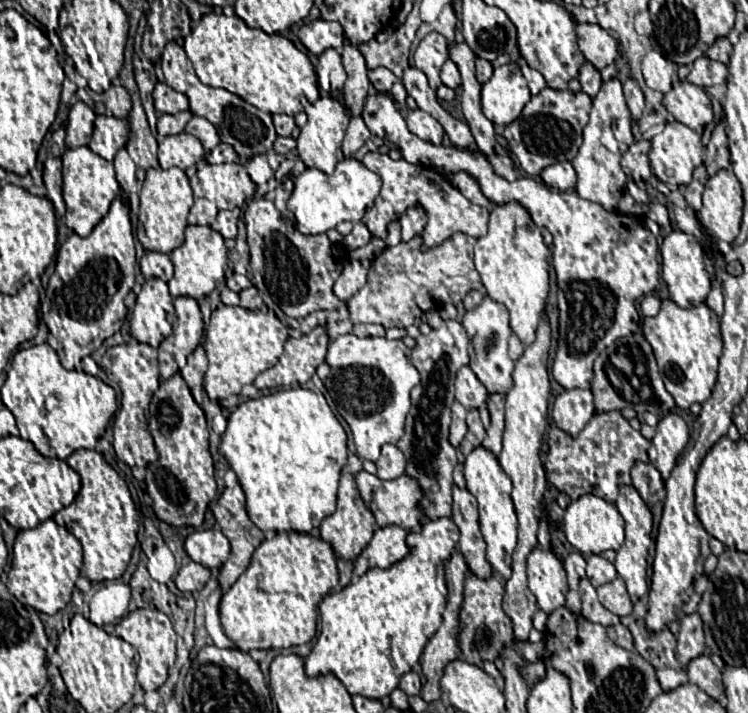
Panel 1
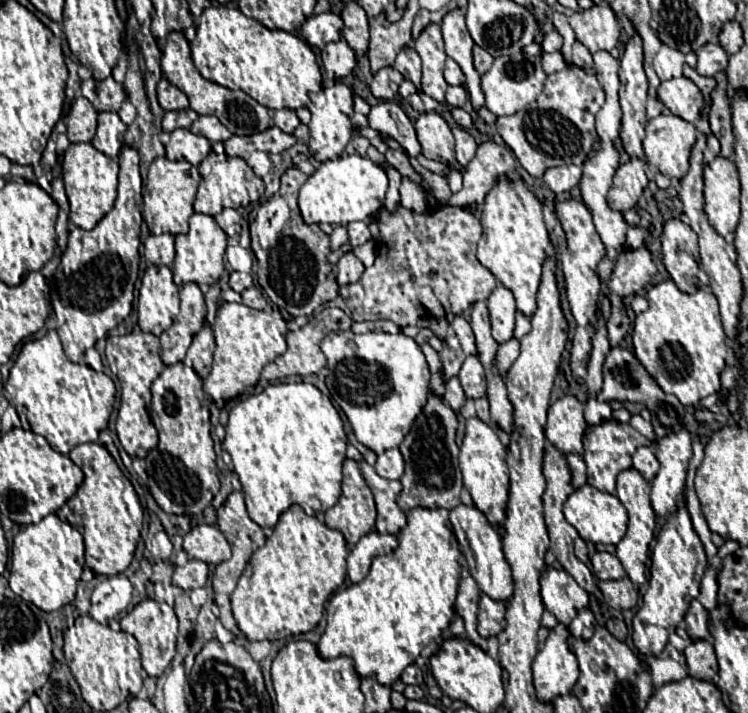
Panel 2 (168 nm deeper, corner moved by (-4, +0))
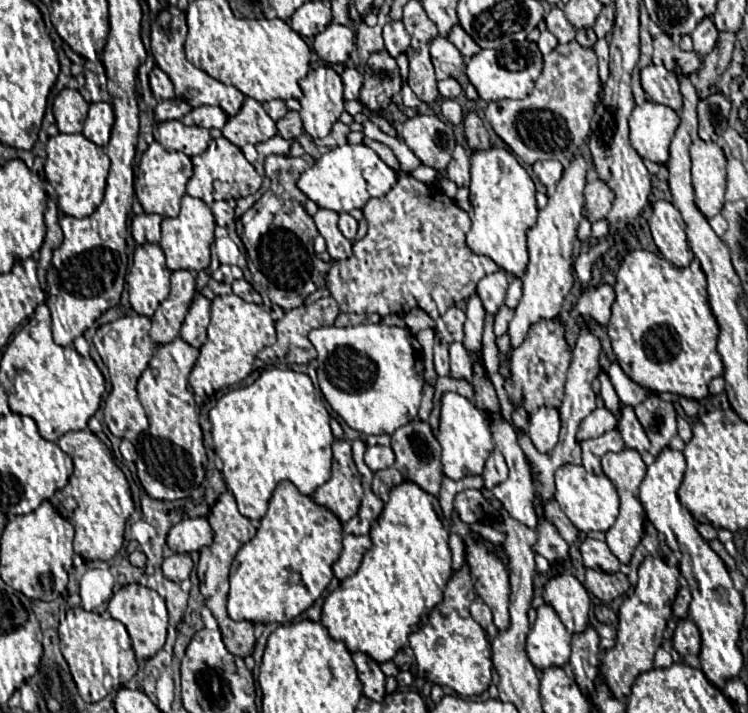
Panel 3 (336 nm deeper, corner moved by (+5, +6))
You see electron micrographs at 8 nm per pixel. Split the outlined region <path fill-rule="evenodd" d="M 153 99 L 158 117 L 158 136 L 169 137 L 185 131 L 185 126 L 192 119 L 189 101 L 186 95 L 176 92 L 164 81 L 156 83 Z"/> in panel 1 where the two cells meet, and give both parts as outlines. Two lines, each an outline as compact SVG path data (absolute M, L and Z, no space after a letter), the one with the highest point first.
M164 81L156 83L153 99L158 114L178 114L178 112L189 111L189 101L186 95L176 92Z
M191 111L178 112L178 114L161 113L157 120L159 138L182 133L190 119L192 119Z

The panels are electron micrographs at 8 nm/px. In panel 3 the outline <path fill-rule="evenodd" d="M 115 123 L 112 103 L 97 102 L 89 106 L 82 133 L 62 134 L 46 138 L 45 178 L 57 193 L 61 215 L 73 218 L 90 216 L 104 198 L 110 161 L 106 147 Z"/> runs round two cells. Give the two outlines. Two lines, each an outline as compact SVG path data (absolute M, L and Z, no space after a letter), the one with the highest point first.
M97 102L89 106L87 118L83 127L83 136L96 146L107 147L111 129L115 123L112 103Z
M83 133L62 134L45 140L45 178L57 193L61 215L73 218L90 216L104 198L110 161L106 149L87 140Z

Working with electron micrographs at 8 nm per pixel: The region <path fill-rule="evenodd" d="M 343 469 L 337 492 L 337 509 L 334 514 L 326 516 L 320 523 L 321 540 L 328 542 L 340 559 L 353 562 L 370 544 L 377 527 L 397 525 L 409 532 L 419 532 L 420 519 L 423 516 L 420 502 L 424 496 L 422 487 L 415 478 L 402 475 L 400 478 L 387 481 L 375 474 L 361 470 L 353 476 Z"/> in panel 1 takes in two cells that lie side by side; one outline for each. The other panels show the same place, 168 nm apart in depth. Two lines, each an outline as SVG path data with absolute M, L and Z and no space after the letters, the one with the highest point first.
M346 468L343 469L337 492L337 509L334 514L330 514L330 516L326 516L322 520L319 528L321 540L328 542L332 546L335 555L340 559L353 562L360 556L364 548L370 544L374 531L377 529L377 524L374 515L360 497L355 476L350 473Z
M361 470L355 475L355 482L360 497L376 519L377 527L385 528L385 526L397 525L409 532L419 532L421 529L420 519L423 516L420 502L424 492L422 492L418 480L408 475L402 475L391 481L381 480L377 475Z

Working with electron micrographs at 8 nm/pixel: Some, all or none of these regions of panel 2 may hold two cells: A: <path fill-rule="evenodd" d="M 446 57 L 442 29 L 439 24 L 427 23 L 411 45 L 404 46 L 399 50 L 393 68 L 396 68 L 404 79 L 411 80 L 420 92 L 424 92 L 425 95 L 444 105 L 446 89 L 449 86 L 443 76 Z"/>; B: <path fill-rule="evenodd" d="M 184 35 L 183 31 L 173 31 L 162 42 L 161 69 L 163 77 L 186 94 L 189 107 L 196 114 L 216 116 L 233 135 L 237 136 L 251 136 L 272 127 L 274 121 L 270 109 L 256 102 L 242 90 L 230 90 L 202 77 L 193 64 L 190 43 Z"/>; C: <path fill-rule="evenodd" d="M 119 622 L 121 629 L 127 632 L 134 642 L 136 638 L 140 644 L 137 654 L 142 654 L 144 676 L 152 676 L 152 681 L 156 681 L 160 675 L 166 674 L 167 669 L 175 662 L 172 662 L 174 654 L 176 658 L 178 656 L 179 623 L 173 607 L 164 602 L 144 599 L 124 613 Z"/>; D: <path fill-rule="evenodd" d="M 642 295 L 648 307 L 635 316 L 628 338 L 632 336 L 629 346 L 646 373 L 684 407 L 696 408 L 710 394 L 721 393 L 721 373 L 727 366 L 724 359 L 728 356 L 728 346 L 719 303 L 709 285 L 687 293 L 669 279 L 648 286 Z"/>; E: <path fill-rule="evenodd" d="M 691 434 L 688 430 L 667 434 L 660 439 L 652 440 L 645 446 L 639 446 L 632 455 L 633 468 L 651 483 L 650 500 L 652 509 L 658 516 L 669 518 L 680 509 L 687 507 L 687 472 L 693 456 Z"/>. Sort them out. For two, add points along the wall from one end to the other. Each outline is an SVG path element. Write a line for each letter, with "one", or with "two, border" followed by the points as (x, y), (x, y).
A: two, border (412, 44), (412, 47), (419, 56), (421, 66), (421, 77), (418, 87)
B: one
C: one
D: one
E: two, border (655, 440), (655, 455), (659, 467), (650, 482)

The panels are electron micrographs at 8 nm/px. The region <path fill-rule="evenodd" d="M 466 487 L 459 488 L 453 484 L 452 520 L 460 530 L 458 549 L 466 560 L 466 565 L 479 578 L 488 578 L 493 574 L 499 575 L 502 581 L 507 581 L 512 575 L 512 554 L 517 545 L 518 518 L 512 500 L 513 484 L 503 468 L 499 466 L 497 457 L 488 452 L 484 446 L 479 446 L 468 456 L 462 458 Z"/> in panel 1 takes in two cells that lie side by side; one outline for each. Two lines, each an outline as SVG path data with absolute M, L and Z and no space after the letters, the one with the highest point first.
M479 446L468 456L462 458L466 489L476 497L479 506L479 528L486 543L486 559L494 574L502 581L512 575L512 554L517 545L518 518L512 500L513 484L503 468L499 466L497 457Z
M453 484L452 520L460 530L458 549L466 560L466 565L479 578L493 575L486 559L486 543L479 528L479 506L476 497L469 490Z

